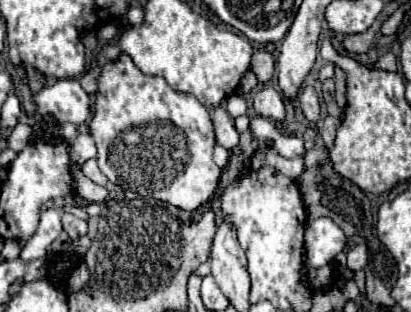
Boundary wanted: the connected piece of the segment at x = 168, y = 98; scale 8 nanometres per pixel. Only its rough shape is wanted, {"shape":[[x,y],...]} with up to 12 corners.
{"shape":[[128,55],[90,137],[124,191],[196,211],[216,193],[208,109]]}

